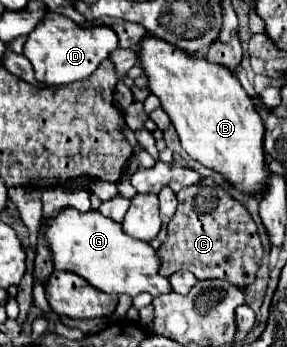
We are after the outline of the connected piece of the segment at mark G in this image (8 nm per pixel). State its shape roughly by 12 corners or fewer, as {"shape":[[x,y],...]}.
{"shape":[[66,208],[46,240],[56,270],[100,292],[172,290],[158,252],[98,210]]}

